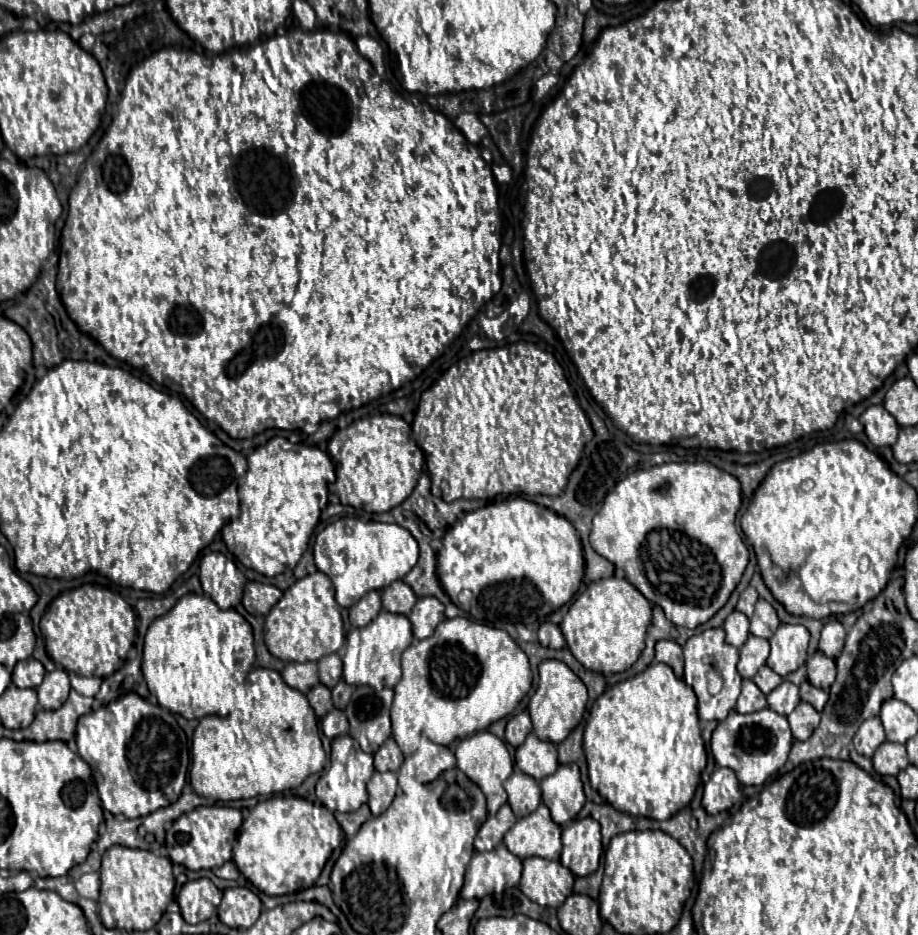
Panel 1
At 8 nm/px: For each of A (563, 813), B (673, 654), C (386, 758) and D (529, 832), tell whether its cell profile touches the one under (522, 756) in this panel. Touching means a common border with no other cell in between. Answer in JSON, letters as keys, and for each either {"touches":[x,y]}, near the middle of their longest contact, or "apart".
{"A":{"touches":[550,774]},"B":"apart","C":"apart","D":"apart"}

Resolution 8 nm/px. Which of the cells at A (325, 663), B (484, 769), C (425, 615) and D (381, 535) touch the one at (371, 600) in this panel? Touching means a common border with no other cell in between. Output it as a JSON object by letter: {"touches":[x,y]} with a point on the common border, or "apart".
{"A":"apart","B":"apart","C":"apart","D":{"touches":[363,595]}}

